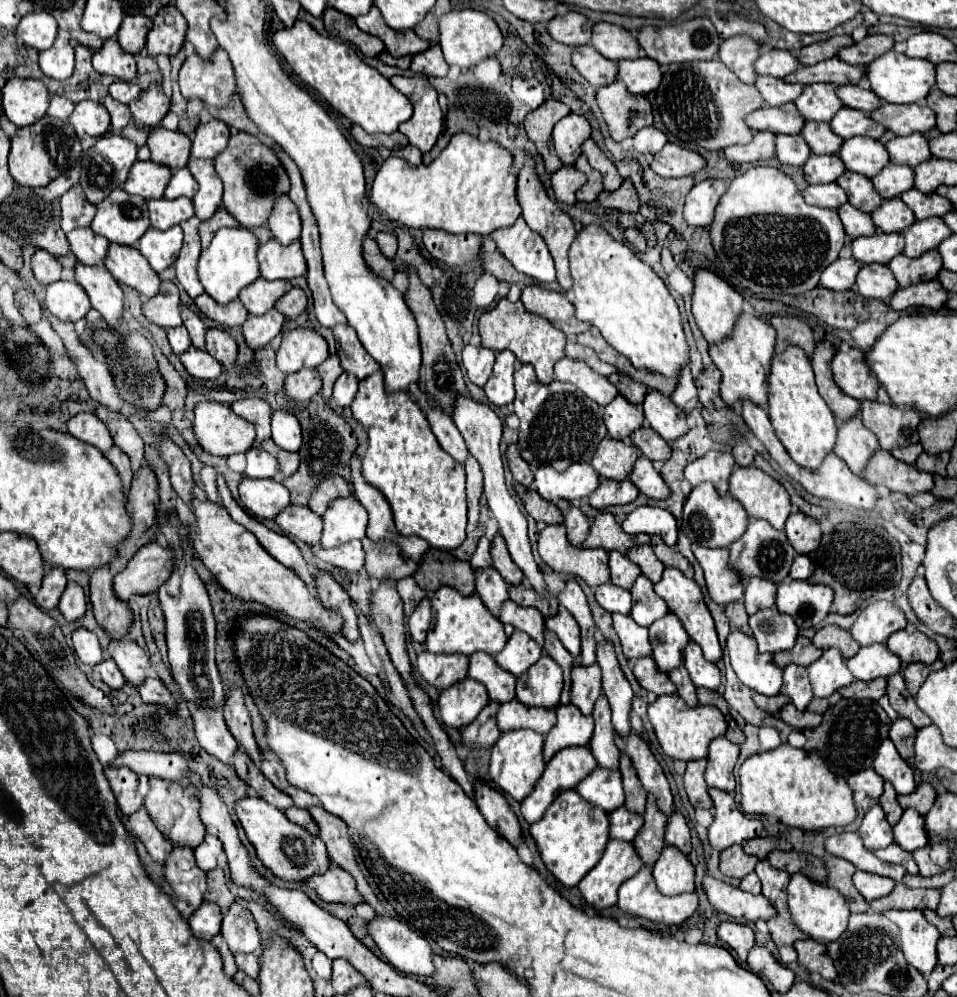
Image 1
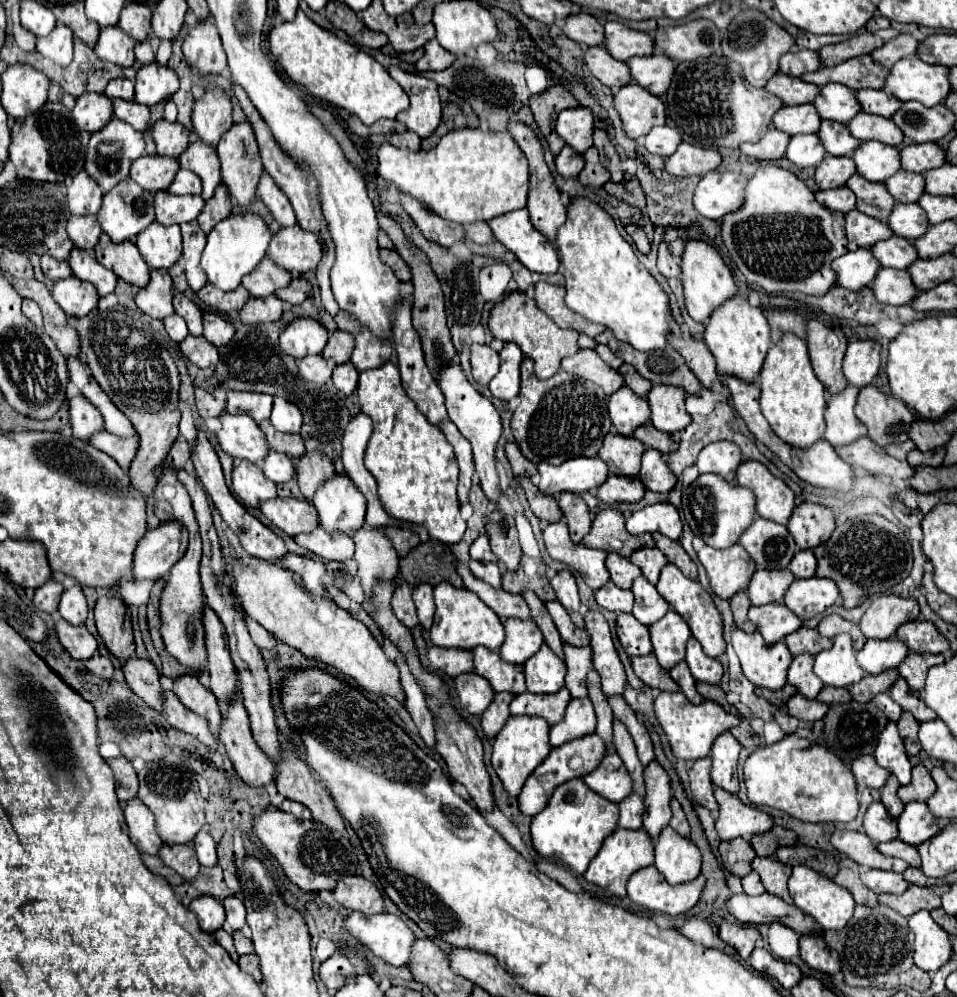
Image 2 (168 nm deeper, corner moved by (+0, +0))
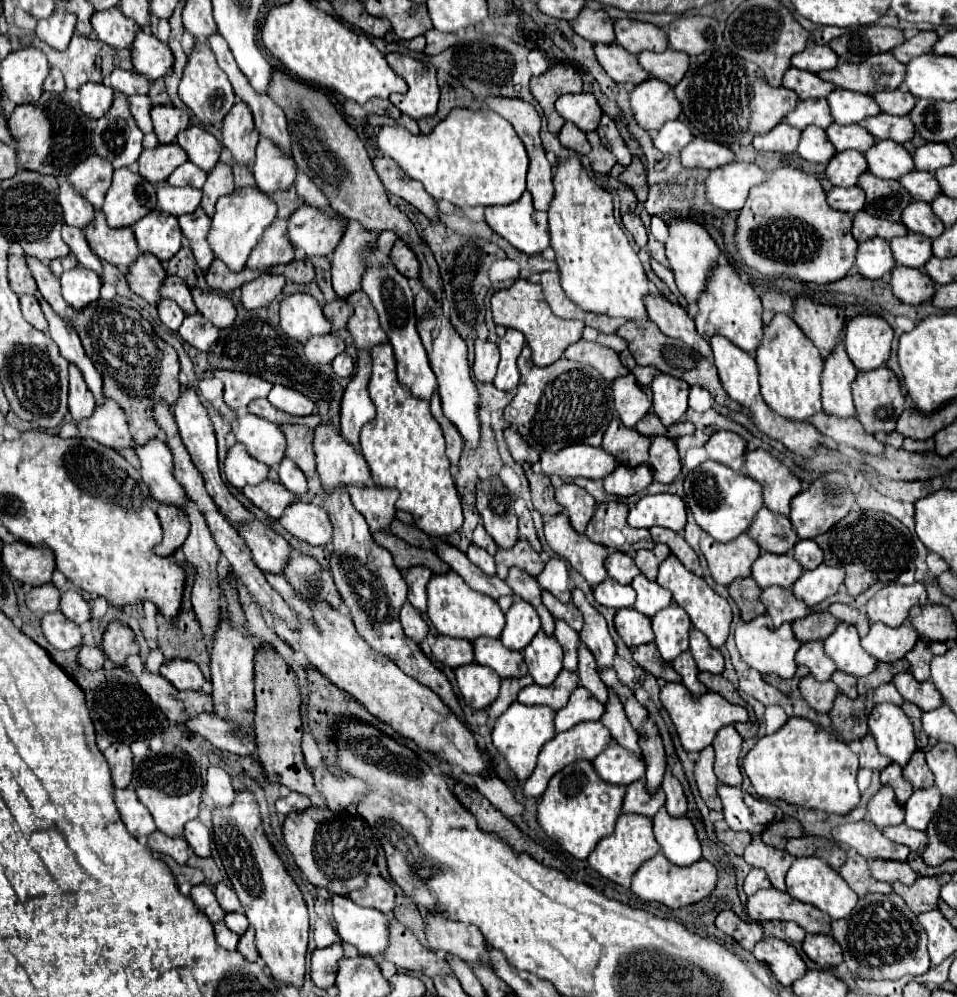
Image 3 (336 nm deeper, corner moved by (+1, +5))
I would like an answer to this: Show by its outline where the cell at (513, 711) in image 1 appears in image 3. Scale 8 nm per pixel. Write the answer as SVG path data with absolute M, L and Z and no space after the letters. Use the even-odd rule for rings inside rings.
M561 671L559 677L549 685L549 687L539 687L537 683L525 687L517 701L525 705L547 705L555 711L567 705L573 689L579 685L579 677L575 671Z

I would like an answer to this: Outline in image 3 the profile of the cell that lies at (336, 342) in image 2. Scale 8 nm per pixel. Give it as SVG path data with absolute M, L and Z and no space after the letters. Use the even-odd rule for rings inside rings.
M337 297L335 301L323 305L323 313L333 321L333 331L339 331L341 327L347 325L351 317L351 305L347 303L345 297Z

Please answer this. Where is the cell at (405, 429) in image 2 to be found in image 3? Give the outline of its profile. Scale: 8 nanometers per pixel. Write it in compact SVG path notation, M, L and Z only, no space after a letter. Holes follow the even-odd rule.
M375 345L371 355L373 373L369 381L369 395L377 407L377 415L361 429L361 453L365 461L369 461L371 477L375 485L393 487L401 493L395 507L411 513L421 531L447 537L463 525L463 511L449 471L443 431L431 417L429 401L413 397L409 387L399 383L391 345Z

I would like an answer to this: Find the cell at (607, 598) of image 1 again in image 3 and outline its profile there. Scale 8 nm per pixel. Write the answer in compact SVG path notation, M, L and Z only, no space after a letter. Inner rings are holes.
M607 577L593 589L597 603L607 603L607 607L614 609L632 608L635 603L635 589L631 585L621 585L615 579Z

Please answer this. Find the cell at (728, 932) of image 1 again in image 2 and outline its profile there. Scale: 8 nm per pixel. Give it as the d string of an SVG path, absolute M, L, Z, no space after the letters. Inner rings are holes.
M732 922L720 924L720 938L726 944L734 946L738 950L738 954L742 956L742 960L748 960L758 936L760 936L760 932L748 924L732 924Z

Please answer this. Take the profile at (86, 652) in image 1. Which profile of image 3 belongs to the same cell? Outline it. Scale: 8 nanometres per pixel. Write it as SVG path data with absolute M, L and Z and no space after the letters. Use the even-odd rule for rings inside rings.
M53 611L41 617L41 627L43 627L43 635L45 639L61 651L73 649L81 645L81 631L73 621L67 621L67 617L61 611Z

